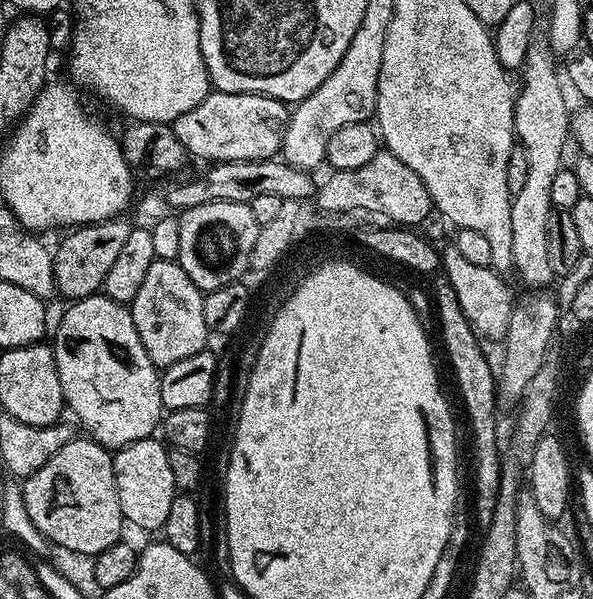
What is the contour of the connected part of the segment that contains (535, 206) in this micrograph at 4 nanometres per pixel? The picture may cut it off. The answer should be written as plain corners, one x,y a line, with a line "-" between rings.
533,44
522,67
524,79
518,82
518,93
515,95
514,134
519,146
526,152
526,180
520,191
512,196
510,208
514,243
512,265
515,273
520,273
521,280
532,286
528,288
548,288
554,282
550,244
546,240
546,224
554,212
550,188
554,184
554,176
558,176
562,169
560,157
564,154
564,145
570,142
570,110
568,114
562,74
556,71
555,61
557,59
547,45

